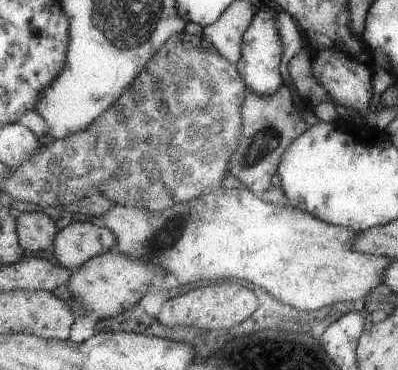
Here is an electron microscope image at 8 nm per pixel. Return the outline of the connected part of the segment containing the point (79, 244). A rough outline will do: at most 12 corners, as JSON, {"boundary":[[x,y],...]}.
{"boundary":[[76,220],[57,230],[50,249],[73,271],[112,251],[110,229]]}

